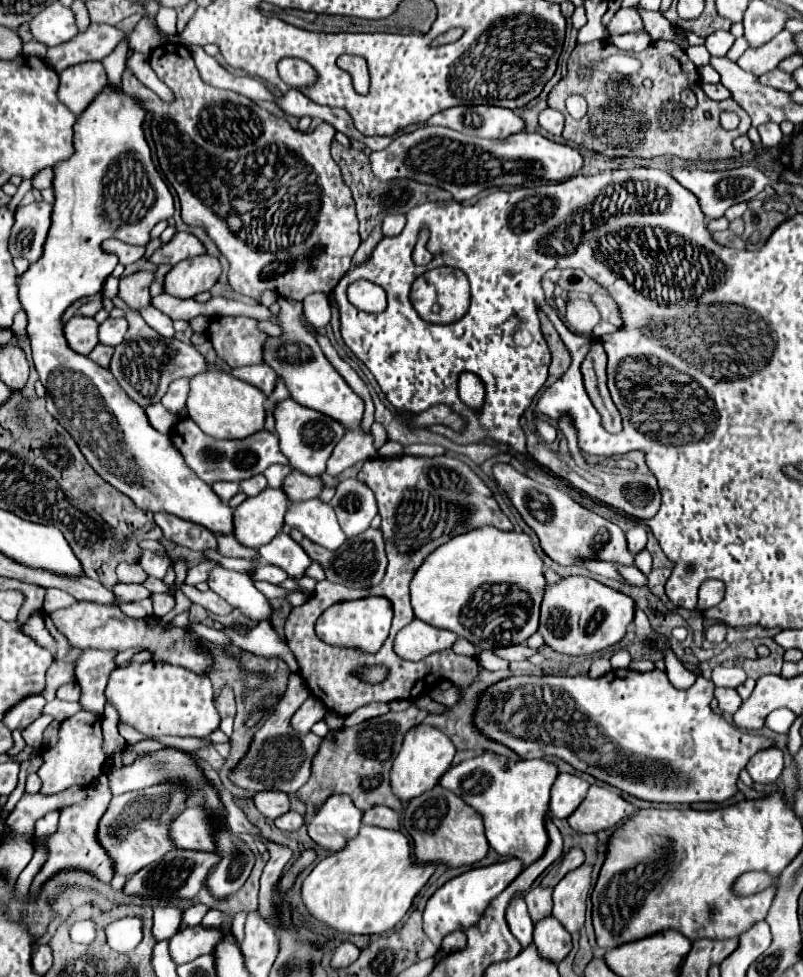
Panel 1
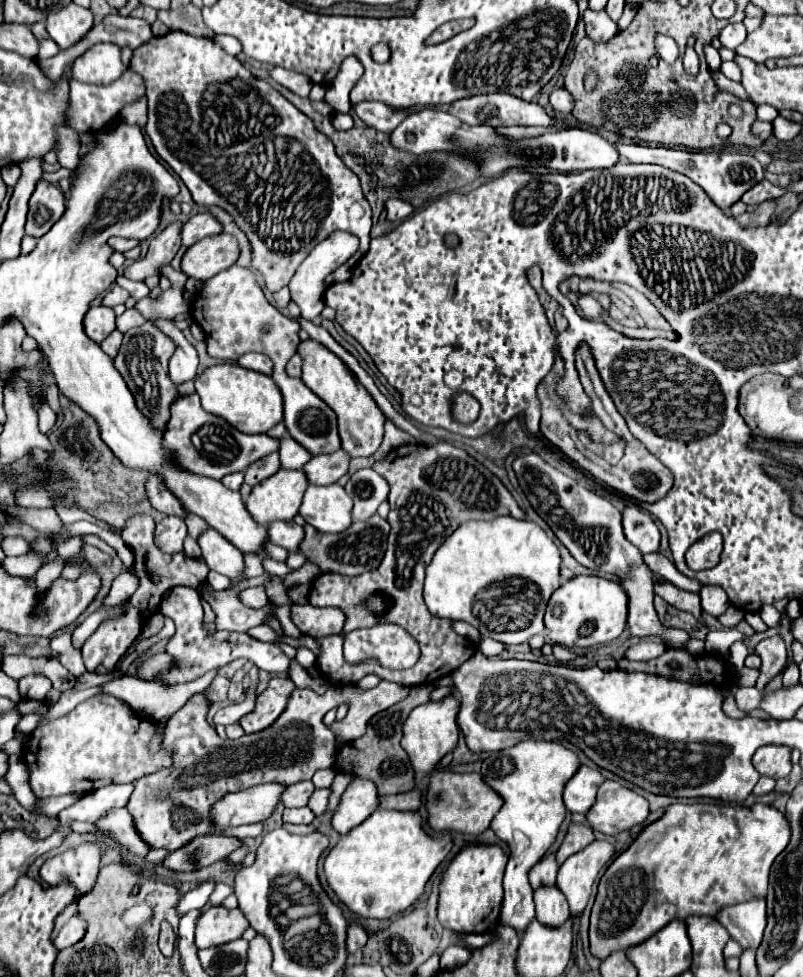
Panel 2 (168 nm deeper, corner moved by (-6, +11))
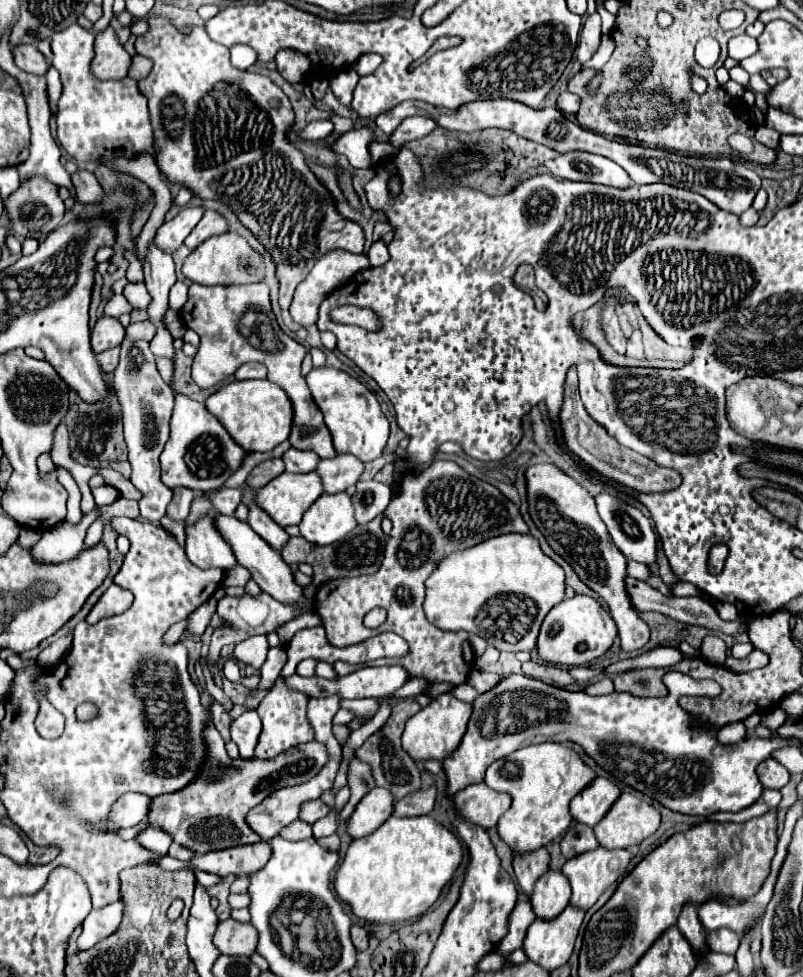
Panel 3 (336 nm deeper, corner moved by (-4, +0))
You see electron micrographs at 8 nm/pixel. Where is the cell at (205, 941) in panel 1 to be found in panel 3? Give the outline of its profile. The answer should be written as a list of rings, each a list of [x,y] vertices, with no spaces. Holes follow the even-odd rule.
[[[233,919],[221,921],[215,933],[215,945],[223,955],[251,957],[257,947],[259,933],[251,923],[239,923]]]

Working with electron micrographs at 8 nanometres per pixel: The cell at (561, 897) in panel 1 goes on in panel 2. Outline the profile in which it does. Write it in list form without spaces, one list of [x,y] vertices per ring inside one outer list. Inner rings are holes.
[[[595,840],[589,848],[569,856],[561,864],[557,874],[557,888],[565,894],[573,916],[581,916],[585,910],[593,882],[599,870],[611,862],[613,854],[615,848],[609,842]]]

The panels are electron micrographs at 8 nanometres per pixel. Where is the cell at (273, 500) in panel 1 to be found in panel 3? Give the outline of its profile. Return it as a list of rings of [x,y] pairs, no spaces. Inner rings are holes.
[[[311,471],[303,475],[281,473],[257,491],[257,503],[281,527],[299,525],[303,513],[321,497],[321,477]]]

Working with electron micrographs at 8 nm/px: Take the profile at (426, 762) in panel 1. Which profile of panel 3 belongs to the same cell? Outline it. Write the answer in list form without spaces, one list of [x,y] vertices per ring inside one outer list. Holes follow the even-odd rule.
[[[441,693],[431,699],[427,707],[423,707],[417,715],[413,715],[407,721],[405,733],[403,733],[403,747],[405,751],[415,759],[415,761],[425,761],[425,759],[445,759],[455,751],[467,731],[467,721],[471,717],[473,705],[459,701],[451,693]]]

